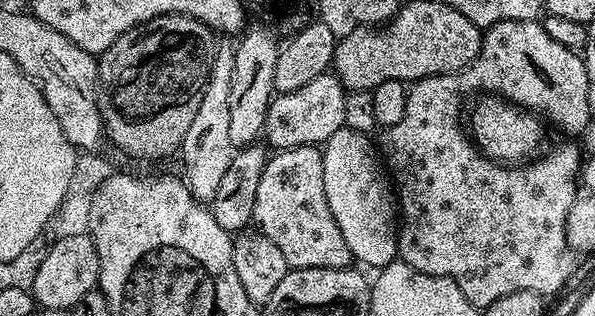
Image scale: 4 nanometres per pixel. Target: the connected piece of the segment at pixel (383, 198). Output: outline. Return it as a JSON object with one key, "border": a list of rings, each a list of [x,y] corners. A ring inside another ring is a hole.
{"border":[[[347,127],[331,134],[331,138],[323,145],[323,190],[327,190],[327,206],[331,206],[331,214],[335,214],[335,222],[343,234],[343,242],[347,242],[354,261],[358,265],[366,264],[361,265],[366,269],[380,270],[399,256],[397,251],[399,208],[395,203],[394,189],[383,171],[378,149],[374,145],[373,148],[369,145],[369,139],[366,133],[356,132]]]}

